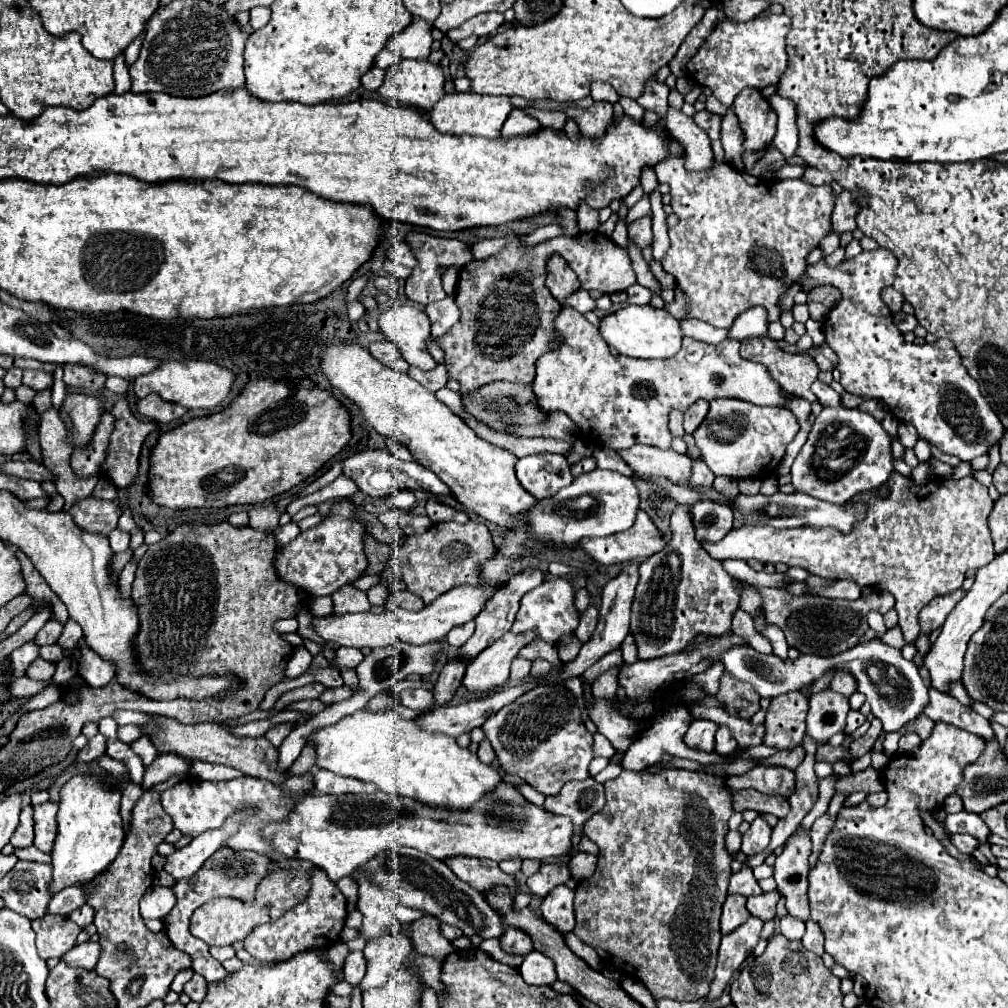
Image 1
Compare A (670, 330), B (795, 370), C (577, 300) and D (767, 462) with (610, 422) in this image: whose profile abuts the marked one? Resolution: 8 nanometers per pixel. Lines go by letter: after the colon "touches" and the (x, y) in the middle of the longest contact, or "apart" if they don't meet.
A: touches (635, 357)
B: touches (760, 364)
C: touches (574, 309)
D: touches (748, 401)

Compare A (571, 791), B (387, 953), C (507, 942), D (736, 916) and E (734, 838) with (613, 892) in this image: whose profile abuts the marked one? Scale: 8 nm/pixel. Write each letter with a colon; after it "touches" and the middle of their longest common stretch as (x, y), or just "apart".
A: touches (600, 810)
B: apart
C: apart
D: touches (720, 916)
E: touches (725, 844)

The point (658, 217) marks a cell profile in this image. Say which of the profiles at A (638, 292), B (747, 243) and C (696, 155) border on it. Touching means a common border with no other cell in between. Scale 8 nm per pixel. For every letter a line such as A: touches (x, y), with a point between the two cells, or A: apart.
A: apart
B: touches (669, 246)
C: apart

